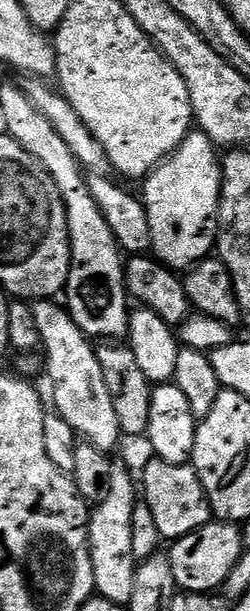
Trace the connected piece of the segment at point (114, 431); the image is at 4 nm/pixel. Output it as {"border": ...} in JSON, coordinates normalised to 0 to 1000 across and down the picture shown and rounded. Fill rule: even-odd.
{"border":[[[228,491],[140,493],[128,504],[144,542],[160,542],[164,570],[184,571],[176,610],[184,604],[200,630],[216,635],[212,668],[296,700],[324,720],[368,725],[404,741],[452,743],[452,735],[468,732],[472,720],[492,720],[496,710],[464,686],[448,646],[432,640],[432,627],[416,627],[416,607],[400,607],[392,579],[364,553],[320,542],[276,506]]]}

